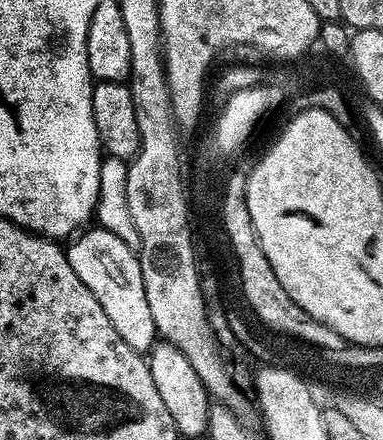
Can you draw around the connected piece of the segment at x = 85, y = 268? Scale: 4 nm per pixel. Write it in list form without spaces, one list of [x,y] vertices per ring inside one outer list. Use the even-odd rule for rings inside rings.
[[[88,229],[77,242],[70,243],[71,247],[66,247],[69,264],[73,272],[77,272],[81,284],[85,284],[85,288],[89,288],[89,292],[97,298],[97,304],[101,304],[105,316],[109,316],[109,324],[117,328],[117,336],[121,336],[121,340],[125,340],[125,344],[135,351],[150,351],[156,345],[157,331],[153,324],[153,312],[149,312],[149,300],[145,296],[139,255],[130,251],[113,232],[94,229]]]

